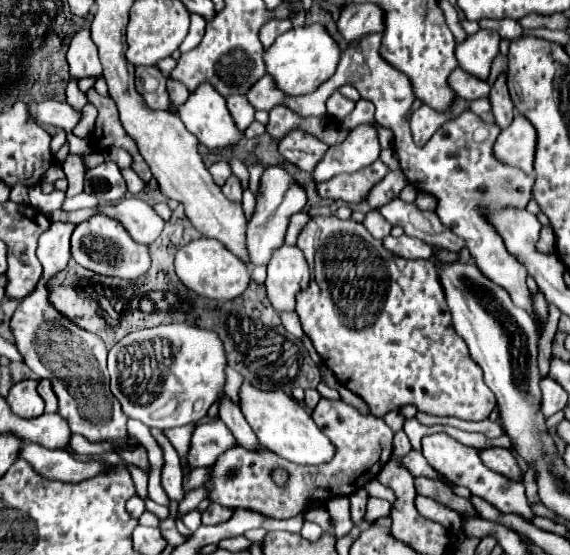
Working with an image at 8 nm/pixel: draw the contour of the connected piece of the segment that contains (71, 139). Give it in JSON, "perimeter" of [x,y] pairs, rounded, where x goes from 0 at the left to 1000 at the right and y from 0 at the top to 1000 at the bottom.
{"perimeter":[[[126,238],[116,241],[116,252],[121,259],[123,274],[133,279],[151,279],[163,274],[156,250],[142,250]]]}

